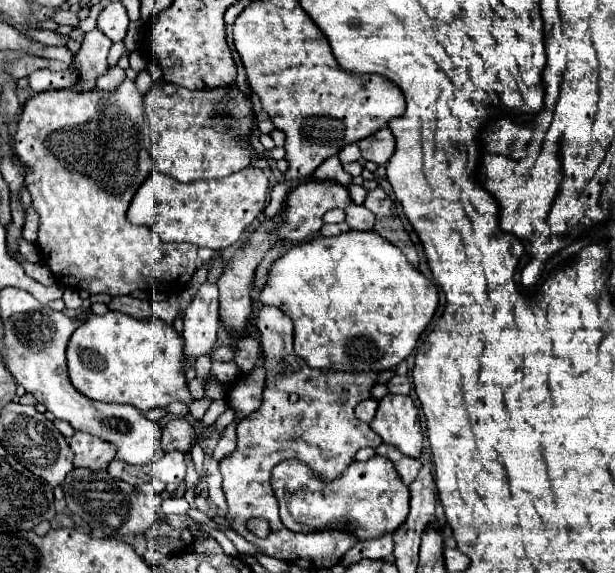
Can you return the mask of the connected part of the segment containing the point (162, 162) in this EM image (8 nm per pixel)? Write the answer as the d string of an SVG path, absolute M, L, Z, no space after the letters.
M162 81L162 83L154 83L152 91L144 97L144 109L150 125L150 139L152 139L150 153L160 173L166 173L180 183L190 183L200 179L222 179L250 165L250 151L244 149L240 143L236 143L234 137L250 135L254 127L254 117L252 117L254 109L252 109L252 101L238 89L188 91L174 83Z

